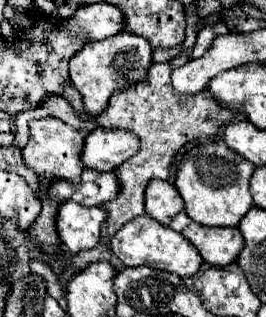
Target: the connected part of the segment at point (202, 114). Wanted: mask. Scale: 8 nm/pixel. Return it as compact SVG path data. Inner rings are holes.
M157 63L149 67L147 79L117 91L111 101L109 107L105 109L103 115L99 115L97 119L93 119L93 123L97 127L103 129L125 129L131 131L139 137L139 151L123 161L123 165L115 167L115 177L119 181L119 193L117 199L107 201L99 207L103 207L107 211L107 219L101 227L101 241L99 241L99 251L97 253L97 261L109 261L115 271L123 271L125 265L111 253L109 245L111 245L111 237L115 231L119 231L127 221L139 217L145 213L145 187L149 181L153 179L169 179L169 165L175 157L175 153L189 141L199 139L199 137L211 137L219 131L221 125L225 125L227 121L231 121L237 113L231 109L223 109L223 105L219 105L209 93L201 91L193 97L179 97L175 95L175 91L171 89L171 67L169 63Z

